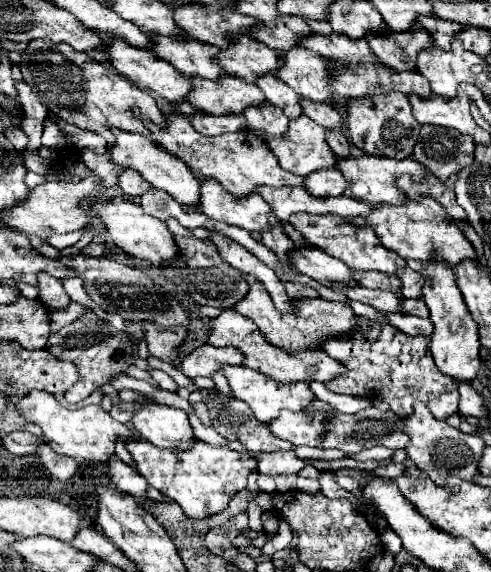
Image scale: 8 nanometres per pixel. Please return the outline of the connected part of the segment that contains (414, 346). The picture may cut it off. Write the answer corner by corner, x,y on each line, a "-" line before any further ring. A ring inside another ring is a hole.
384,324
380,334
376,338
366,338
362,330
356,328
354,336
344,340
344,336
328,338
320,344
320,348
334,360
338,360
346,372
336,376
336,380
324,382
324,386
330,392
338,394
350,394
358,398
378,398
390,406
396,416
406,416
412,412
414,400
422,400
434,418
446,420
450,414
458,412
458,388
456,382
452,382
452,376
442,374
430,352
428,352
430,340
424,336
406,336
404,332
396,330
390,324

